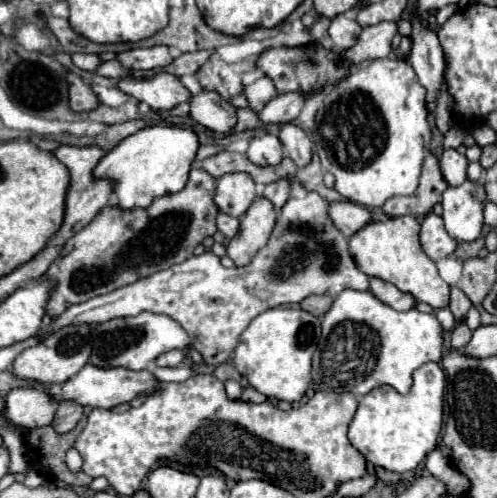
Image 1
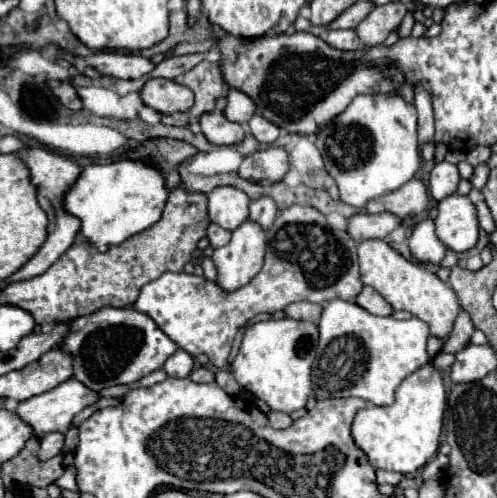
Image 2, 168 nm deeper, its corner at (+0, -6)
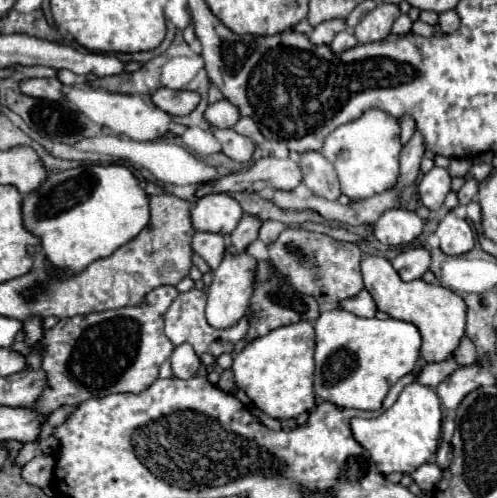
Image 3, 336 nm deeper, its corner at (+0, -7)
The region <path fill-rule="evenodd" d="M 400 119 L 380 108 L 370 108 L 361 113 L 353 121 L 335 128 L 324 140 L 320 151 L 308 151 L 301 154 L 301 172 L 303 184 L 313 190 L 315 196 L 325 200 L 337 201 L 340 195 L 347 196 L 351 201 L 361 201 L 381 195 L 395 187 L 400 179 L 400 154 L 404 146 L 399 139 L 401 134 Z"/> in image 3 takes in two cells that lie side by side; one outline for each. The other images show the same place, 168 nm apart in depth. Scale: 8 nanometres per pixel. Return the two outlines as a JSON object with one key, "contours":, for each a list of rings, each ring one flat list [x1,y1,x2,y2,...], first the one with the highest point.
{"contours":[[[372,107,362,112,361,116,353,121,349,121,348,124,335,128,325,138,320,152,333,165,333,169,337,173,341,195,347,196,351,201,361,201,369,199,373,195,381,195,383,192,395,187,395,184,400,179,400,154,404,148,399,139,399,134,401,134,399,123,400,119,389,114,389,112]],[[308,151,301,154,301,172,303,184,313,190,315,196,325,200,337,201,341,191,337,173,333,165,325,159,320,151]]]}

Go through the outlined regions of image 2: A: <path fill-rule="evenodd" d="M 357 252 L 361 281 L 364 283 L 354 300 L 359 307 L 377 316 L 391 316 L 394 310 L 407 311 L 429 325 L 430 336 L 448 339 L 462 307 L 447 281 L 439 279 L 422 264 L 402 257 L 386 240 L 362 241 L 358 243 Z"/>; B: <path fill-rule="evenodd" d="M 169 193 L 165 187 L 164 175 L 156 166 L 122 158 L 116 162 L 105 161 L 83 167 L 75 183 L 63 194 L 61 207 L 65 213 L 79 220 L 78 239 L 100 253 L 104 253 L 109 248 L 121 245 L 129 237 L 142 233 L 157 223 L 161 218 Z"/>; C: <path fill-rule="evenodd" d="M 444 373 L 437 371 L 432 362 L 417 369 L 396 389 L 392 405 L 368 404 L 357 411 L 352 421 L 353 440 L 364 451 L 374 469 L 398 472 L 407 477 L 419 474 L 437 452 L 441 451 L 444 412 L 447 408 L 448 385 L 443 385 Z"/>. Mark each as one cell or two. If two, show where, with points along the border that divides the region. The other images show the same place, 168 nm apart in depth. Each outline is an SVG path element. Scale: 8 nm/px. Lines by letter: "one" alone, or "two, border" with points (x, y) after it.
A: two, border (364, 286), (371, 286), (393, 310)
B: one
C: one

